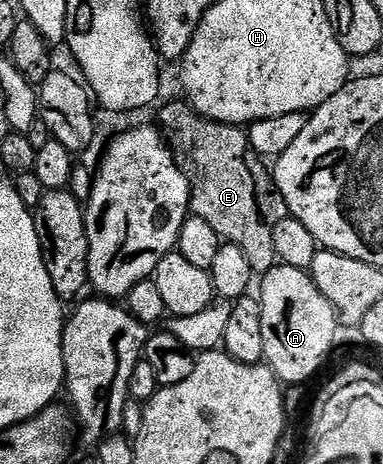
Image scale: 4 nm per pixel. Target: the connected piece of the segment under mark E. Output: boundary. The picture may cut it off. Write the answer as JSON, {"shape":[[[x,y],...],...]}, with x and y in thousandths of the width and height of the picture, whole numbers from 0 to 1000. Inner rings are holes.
{"shape":[[[473,213],[441,218],[423,231],[415,278],[452,330],[452,345],[493,384],[493,448],[501,466],[533,472],[569,502],[580,522],[624,532],[624,541],[634,541],[634,552],[645,556],[645,567],[655,567],[666,593],[687,593],[713,580],[726,569],[718,522],[708,515],[713,489],[700,487],[676,463],[666,392],[640,349],[640,341],[655,330],[642,280],[627,269],[585,269],[522,252],[501,226]]]}

